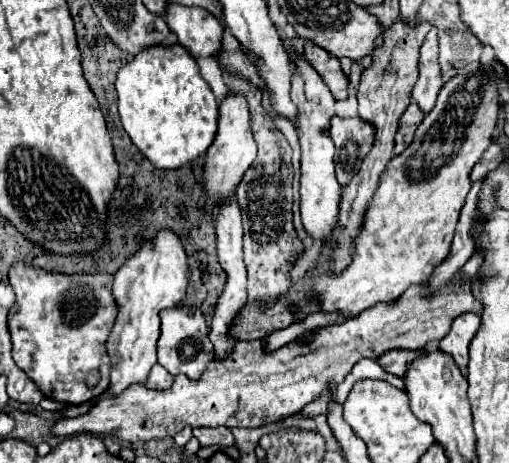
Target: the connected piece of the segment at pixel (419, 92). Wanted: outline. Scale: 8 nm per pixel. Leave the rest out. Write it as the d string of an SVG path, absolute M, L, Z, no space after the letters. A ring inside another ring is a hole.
M432 27L420 47L420 59L418 59L418 81L412 91L412 99L420 105L424 113L428 113L438 97L438 91L442 87L442 69L438 63L438 29Z

